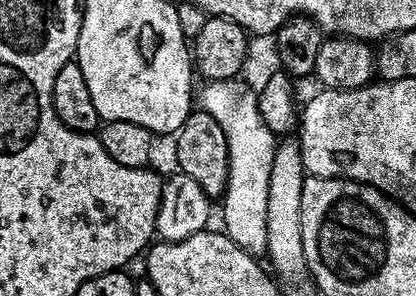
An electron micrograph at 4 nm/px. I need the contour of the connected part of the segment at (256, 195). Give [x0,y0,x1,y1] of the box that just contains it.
[199,79,279,258]

